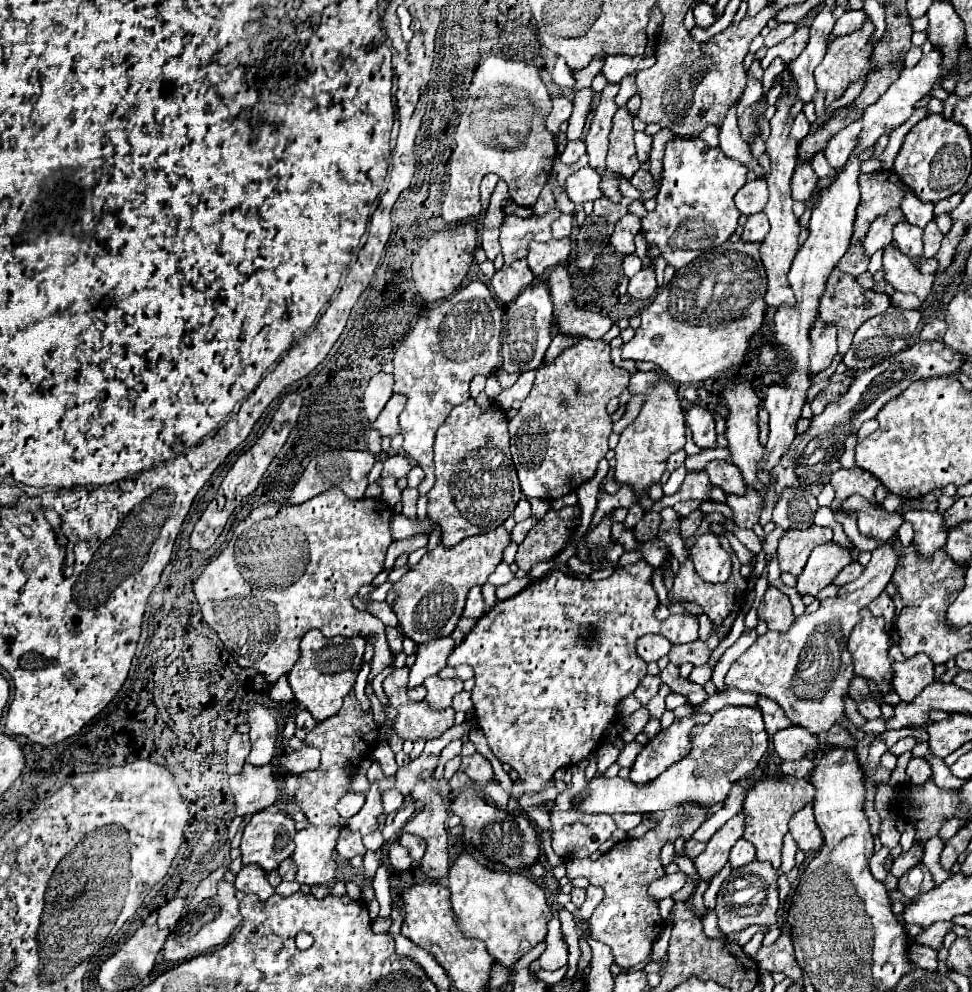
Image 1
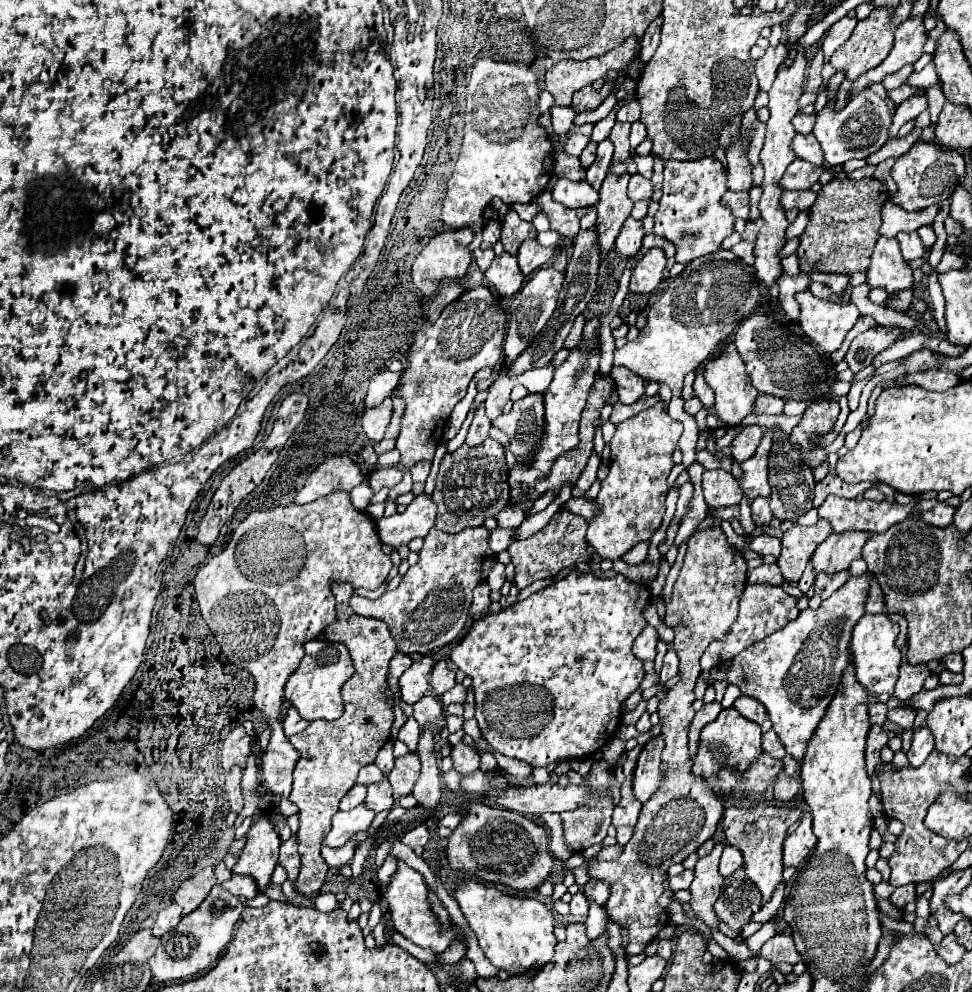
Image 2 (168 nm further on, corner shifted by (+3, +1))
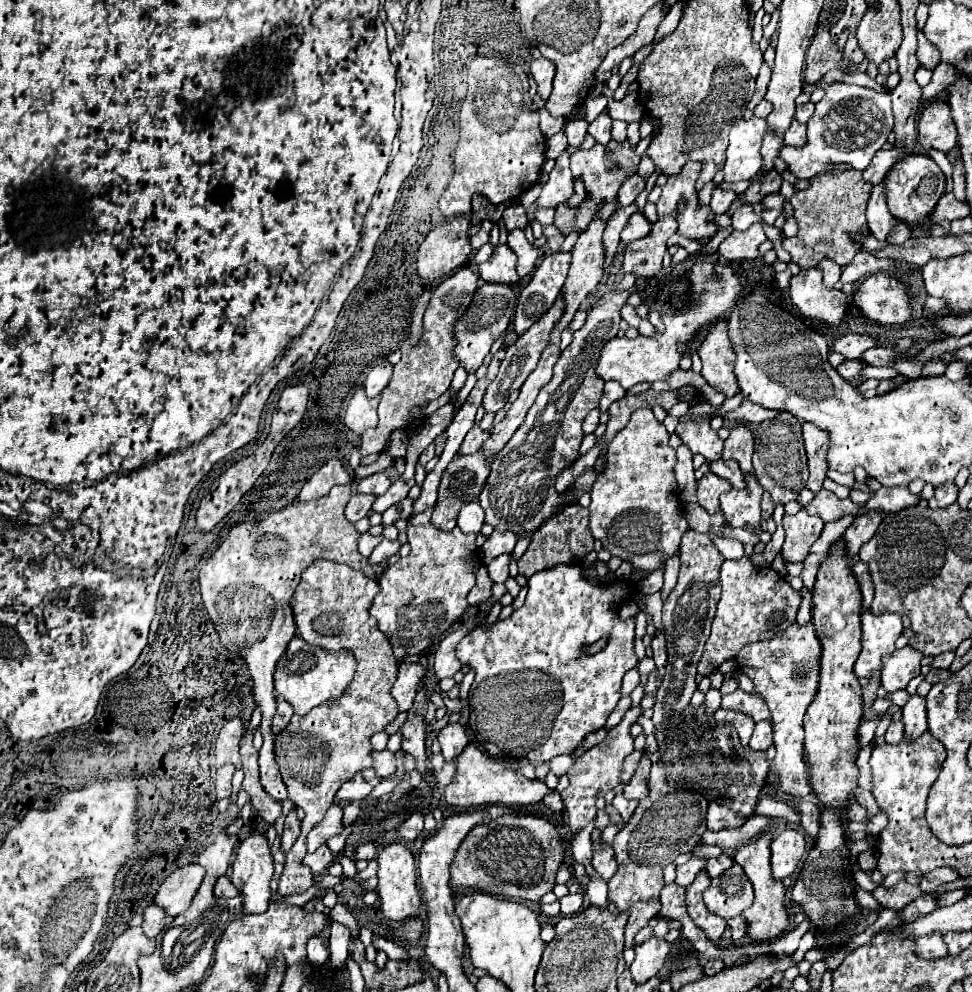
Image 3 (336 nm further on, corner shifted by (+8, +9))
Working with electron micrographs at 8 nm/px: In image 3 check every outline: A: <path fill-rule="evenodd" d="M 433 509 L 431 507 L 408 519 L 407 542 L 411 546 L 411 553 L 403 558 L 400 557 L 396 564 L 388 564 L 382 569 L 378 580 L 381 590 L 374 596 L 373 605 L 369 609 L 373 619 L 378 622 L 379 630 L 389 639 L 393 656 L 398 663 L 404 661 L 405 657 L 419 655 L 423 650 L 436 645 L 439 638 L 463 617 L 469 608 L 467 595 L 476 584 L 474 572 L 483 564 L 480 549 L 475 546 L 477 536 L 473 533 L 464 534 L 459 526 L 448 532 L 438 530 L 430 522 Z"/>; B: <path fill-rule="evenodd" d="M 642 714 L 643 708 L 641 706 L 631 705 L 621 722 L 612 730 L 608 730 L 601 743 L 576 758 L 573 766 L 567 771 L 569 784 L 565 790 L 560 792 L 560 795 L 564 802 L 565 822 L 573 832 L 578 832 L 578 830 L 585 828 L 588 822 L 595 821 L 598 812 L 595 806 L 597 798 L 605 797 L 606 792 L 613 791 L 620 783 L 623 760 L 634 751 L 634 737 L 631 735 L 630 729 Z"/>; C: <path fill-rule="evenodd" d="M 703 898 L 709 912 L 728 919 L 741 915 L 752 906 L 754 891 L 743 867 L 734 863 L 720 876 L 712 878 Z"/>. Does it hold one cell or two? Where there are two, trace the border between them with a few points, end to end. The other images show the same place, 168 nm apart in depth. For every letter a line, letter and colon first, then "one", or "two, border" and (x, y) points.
A: one
B: one
C: one

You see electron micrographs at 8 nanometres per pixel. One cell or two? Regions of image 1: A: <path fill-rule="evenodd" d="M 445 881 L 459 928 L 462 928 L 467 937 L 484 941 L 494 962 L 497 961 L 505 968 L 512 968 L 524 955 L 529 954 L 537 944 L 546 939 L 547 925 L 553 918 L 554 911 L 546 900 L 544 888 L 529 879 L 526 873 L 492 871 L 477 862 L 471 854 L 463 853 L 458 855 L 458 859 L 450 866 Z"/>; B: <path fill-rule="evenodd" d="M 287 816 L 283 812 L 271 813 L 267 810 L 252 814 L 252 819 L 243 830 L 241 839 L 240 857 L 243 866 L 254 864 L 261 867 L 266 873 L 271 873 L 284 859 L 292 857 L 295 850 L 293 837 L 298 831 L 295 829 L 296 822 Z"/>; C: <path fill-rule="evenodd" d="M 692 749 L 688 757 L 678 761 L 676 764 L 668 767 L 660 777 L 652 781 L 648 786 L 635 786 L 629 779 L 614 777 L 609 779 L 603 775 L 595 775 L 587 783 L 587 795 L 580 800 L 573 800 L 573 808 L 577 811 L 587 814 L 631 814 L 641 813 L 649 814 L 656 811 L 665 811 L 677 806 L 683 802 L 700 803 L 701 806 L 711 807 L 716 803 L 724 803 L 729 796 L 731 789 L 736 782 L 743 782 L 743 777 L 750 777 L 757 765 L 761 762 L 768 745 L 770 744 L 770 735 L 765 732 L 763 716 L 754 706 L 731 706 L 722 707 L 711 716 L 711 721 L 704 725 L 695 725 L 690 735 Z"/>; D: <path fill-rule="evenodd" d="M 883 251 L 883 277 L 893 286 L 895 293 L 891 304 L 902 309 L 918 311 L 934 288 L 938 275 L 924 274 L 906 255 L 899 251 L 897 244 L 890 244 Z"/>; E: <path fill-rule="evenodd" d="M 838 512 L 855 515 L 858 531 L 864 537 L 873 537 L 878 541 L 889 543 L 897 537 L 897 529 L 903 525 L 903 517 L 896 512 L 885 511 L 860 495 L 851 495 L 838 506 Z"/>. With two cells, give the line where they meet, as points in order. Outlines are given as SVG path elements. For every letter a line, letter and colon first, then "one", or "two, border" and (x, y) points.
A: one
B: one
C: one
D: two, border (895, 291), (912, 292), (923, 302)
E: one

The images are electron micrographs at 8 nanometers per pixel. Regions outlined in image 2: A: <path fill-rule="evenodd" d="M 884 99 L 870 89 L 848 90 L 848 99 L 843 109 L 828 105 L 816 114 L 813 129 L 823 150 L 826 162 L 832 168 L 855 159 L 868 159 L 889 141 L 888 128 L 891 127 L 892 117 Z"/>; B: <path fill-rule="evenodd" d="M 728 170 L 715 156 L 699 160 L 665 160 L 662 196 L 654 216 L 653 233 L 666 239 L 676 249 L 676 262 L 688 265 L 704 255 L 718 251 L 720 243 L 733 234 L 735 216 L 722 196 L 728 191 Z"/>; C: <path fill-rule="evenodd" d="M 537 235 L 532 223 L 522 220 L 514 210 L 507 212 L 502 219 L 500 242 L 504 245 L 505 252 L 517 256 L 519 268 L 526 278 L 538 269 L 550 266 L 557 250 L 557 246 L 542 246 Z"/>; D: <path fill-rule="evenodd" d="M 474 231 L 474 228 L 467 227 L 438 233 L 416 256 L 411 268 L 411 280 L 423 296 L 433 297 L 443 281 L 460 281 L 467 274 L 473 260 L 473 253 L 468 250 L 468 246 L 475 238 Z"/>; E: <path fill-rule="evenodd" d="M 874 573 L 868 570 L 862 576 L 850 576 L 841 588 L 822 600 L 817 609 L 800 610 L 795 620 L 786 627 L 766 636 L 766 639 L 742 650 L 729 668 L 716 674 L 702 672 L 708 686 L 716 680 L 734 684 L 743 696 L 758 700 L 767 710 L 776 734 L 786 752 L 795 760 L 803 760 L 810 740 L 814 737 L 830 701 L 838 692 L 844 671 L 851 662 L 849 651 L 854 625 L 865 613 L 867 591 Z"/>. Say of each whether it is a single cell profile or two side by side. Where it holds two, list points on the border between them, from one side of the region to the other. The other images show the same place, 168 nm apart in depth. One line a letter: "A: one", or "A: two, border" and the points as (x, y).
A: one
B: one
C: two, border (536, 239), (527, 238), (519, 246), (517, 255)
D: one
E: one

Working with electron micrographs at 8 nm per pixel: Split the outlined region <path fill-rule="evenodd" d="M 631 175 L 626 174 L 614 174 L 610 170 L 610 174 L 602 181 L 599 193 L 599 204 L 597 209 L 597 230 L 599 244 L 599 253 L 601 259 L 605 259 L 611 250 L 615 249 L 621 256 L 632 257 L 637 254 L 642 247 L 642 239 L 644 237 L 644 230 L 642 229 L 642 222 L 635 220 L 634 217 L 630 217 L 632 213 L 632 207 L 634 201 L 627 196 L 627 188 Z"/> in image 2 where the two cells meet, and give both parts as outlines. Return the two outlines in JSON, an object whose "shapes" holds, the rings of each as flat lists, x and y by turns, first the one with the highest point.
{"shapes":[[[610,174,602,181,599,193,597,209,597,230,599,253,601,259,605,259,609,252,614,249,616,236,621,231,626,218,630,217,634,201,627,196,627,188,631,175]],[[634,217,626,218,621,231,616,236,614,249,623,257,635,256,642,247,644,233,641,221,635,220]]]}

